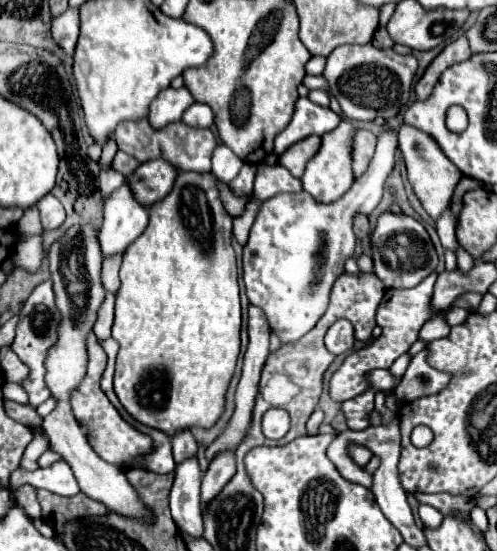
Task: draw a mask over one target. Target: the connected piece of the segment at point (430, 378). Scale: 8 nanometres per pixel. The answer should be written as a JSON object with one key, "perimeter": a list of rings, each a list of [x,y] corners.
{"perimeter":[[[421,351],[411,359],[395,393],[401,401],[415,401],[425,395],[441,393],[445,389],[445,385],[449,383],[449,379],[451,377],[447,373],[441,373],[441,371],[435,371],[433,367],[429,367],[425,361],[425,351]]]}

